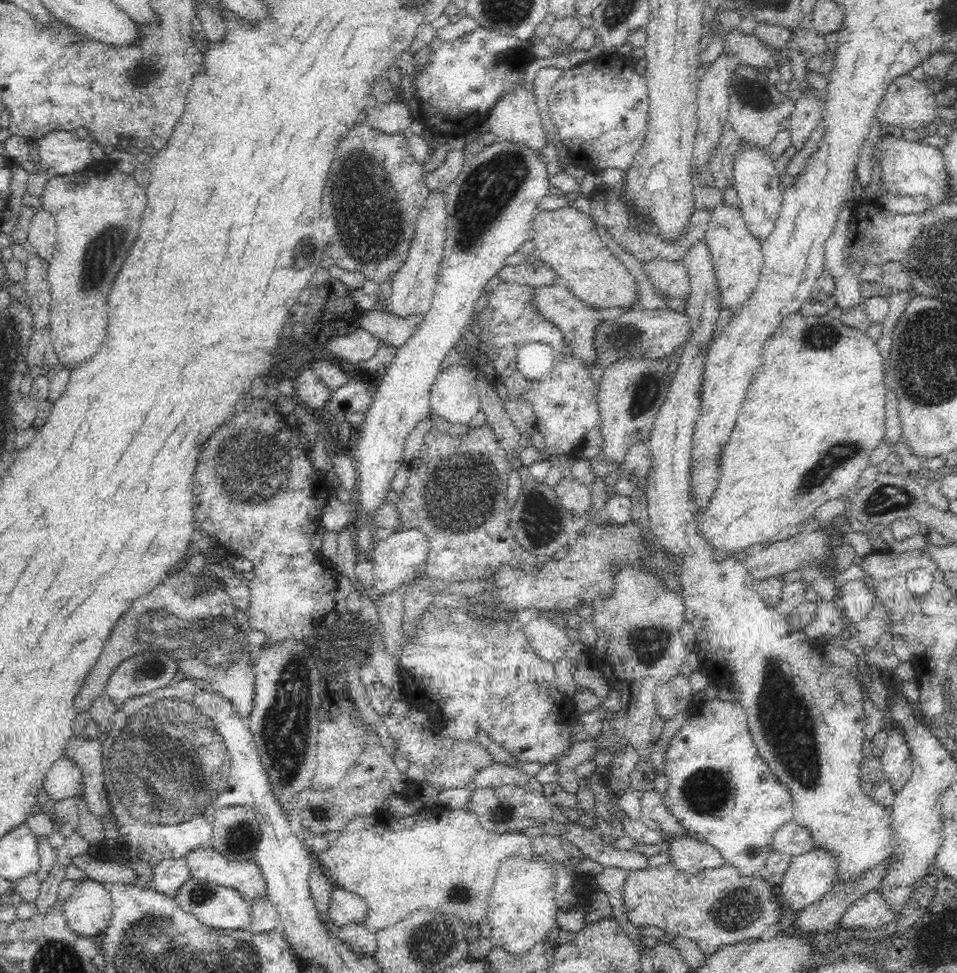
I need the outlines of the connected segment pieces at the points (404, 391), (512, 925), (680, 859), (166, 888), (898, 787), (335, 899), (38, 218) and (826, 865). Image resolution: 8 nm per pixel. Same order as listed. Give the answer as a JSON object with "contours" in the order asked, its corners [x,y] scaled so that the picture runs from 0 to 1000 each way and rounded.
{"contours":[[[[519,143],[513,149],[508,150],[505,155],[503,155],[499,159],[495,160],[492,163],[486,165],[485,171],[483,171],[483,177],[476,181],[476,185],[474,187],[470,187],[470,191],[468,191],[465,197],[465,217],[467,218],[467,228],[466,228],[466,247],[465,247],[465,255],[462,263],[462,268],[460,271],[460,276],[456,280],[456,297],[454,300],[454,305],[450,309],[450,316],[446,319],[443,329],[437,334],[435,341],[415,360],[414,365],[412,366],[410,373],[406,376],[401,377],[401,382],[398,382],[396,387],[394,388],[395,396],[393,397],[393,402],[391,405],[391,409],[389,409],[389,415],[387,415],[387,419],[385,423],[381,425],[381,434],[376,438],[376,448],[371,448],[369,451],[368,466],[369,473],[373,478],[374,482],[374,499],[371,505],[371,514],[373,515],[374,521],[376,521],[377,531],[374,532],[374,539],[370,543],[368,543],[369,547],[371,547],[370,555],[372,567],[375,572],[383,573],[385,567],[387,567],[387,563],[393,559],[395,553],[393,552],[393,543],[388,539],[389,528],[395,524],[396,520],[399,520],[399,517],[403,517],[403,509],[404,506],[408,505],[408,495],[412,492],[413,485],[417,478],[421,475],[422,468],[422,453],[425,448],[435,440],[437,434],[447,425],[450,421],[449,415],[449,400],[456,391],[456,387],[461,382],[460,376],[466,368],[466,364],[474,358],[474,355],[481,347],[484,347],[485,337],[490,333],[492,326],[494,325],[495,313],[498,312],[498,309],[502,304],[506,301],[506,296],[509,293],[509,290],[515,285],[520,283],[520,280],[525,277],[528,273],[528,267],[536,260],[543,258],[545,251],[551,248],[555,248],[555,236],[557,234],[557,226],[559,221],[562,218],[562,209],[566,206],[567,201],[574,199],[573,194],[575,193],[573,183],[573,177],[571,176],[571,169],[566,165],[565,158],[562,158],[559,154],[554,154],[552,150],[548,148],[542,148],[542,146],[531,146],[530,144],[521,144]]],[[[533,879],[525,885],[510,931],[510,946],[514,954],[512,966],[517,973],[525,973],[542,982],[556,976],[560,969],[567,968],[569,962],[578,962],[581,940],[585,937],[581,930],[579,909],[581,900],[573,882],[550,883],[543,879]]],[[[695,857],[696,866],[694,872],[700,874],[700,887],[706,889],[706,893],[711,893],[713,897],[725,898],[736,893],[752,892],[757,889],[754,879],[746,869],[730,865],[721,858],[701,859]]],[[[192,881],[165,886],[165,890],[161,890],[158,898],[164,917],[171,920],[182,920],[188,911],[200,901],[199,891]]],[[[938,746],[929,748],[928,761],[920,780],[926,802],[934,814],[941,813],[954,793],[951,766],[948,765],[948,757],[943,748]]],[[[352,912],[345,917],[343,940],[352,954],[368,948],[379,949],[382,937],[385,930],[378,922]]],[[[38,215],[28,248],[33,251],[32,261],[40,261],[51,270],[54,268],[60,253],[60,231],[53,218]]],[[[850,873],[842,878],[835,878],[828,881],[821,898],[817,900],[816,906],[811,909],[811,917],[817,924],[817,929],[821,927],[827,935],[836,937],[855,927],[870,912],[877,892],[876,877]]]]}

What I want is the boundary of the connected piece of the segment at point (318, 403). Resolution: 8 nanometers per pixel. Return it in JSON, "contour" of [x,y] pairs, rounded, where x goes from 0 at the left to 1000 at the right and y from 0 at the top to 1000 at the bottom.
{"contour":[[[325,379],[318,380],[306,391],[309,413],[322,415],[323,421],[334,420],[343,413],[347,402],[334,391]]]}

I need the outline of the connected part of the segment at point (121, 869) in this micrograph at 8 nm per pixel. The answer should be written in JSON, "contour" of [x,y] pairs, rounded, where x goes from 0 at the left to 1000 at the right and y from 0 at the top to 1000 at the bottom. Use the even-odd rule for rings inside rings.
{"contour":[[[92,878],[77,880],[74,888],[88,895],[89,903],[106,906],[111,912],[121,908],[141,909],[144,895],[129,886],[102,884]]]}

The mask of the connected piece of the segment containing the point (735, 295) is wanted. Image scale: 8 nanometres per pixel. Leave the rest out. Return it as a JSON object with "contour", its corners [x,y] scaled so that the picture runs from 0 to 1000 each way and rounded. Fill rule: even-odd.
{"contour":[[[754,207],[743,216],[742,230],[737,240],[737,249],[742,254],[743,267],[753,301],[753,318],[770,322],[777,317],[780,308],[787,302],[797,273],[795,248],[784,238],[776,225],[774,213],[761,211]]]}

